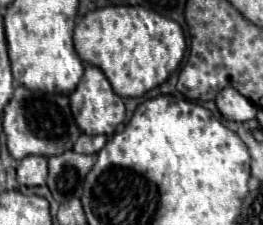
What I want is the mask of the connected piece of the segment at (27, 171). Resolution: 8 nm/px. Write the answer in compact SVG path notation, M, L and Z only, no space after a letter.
M24 157L20 161L20 165L16 167L16 179L20 185L26 187L36 187L36 185L44 185L46 183L46 175L48 175L48 161L46 157Z

